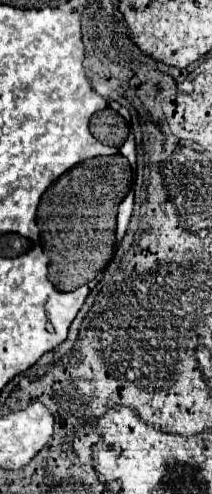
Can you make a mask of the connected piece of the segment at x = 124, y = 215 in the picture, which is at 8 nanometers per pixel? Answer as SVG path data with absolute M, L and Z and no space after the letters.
M131 190L122 206L118 206L118 232L126 232L128 230L128 224L130 224L130 218L134 210L134 192Z

